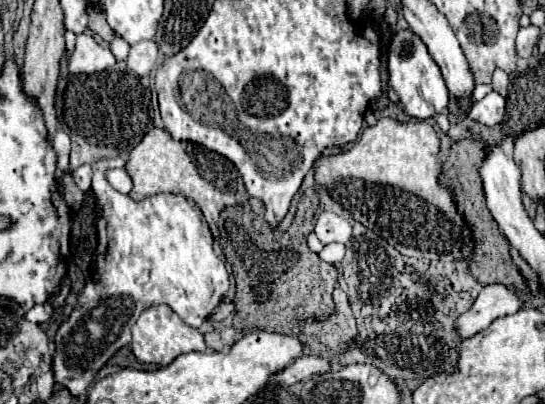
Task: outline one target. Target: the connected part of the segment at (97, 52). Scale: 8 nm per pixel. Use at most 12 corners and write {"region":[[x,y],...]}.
{"region":[[77,34],[67,56],[71,74],[93,74],[115,66],[109,48]]}

